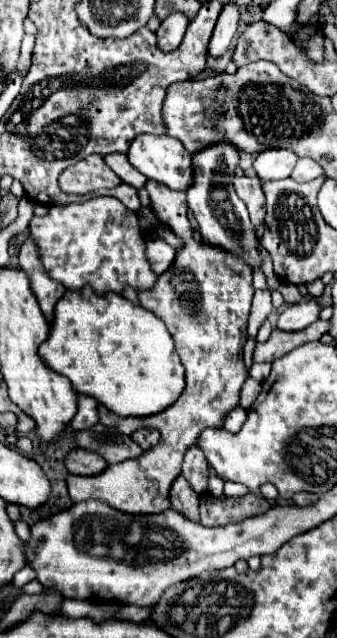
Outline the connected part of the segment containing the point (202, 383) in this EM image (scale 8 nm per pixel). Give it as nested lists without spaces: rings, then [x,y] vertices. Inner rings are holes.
[[[146,182],[146,190],[150,194],[152,212],[164,226],[168,226],[182,240],[182,246],[176,250],[176,258],[174,258],[172,266],[164,274],[158,276],[156,284],[150,290],[138,290],[138,298],[140,298],[142,306],[146,306],[148,310],[158,314],[158,318],[162,318],[164,324],[168,326],[168,332],[174,338],[180,362],[186,368],[186,386],[172,406],[168,406],[166,410],[152,414],[152,416],[118,416],[112,410],[108,410],[106,406],[98,404],[98,416],[100,416],[102,424],[116,426],[122,434],[132,434],[138,428],[158,428],[162,434],[160,441],[155,447],[144,451],[142,456],[109,465],[104,472],[100,472],[96,476],[68,474],[68,480],[66,480],[72,502],[102,500],[108,506],[114,506],[116,510],[122,510],[128,514],[158,514],[158,512],[170,508],[168,490],[170,490],[170,484],[174,482],[174,478],[180,474],[184,452],[196,444],[198,434],[206,426],[222,426],[222,418],[226,416],[226,412],[238,406],[240,388],[242,388],[244,380],[248,378],[246,366],[242,360],[242,348],[248,338],[246,320],[250,314],[250,304],[252,304],[252,294],[254,294],[252,270],[242,258],[226,252],[220,246],[212,246],[208,242],[194,240],[194,234],[192,234],[192,228],[190,228],[190,222],[186,216],[188,206],[186,206],[184,192],[174,192],[158,182]]]

